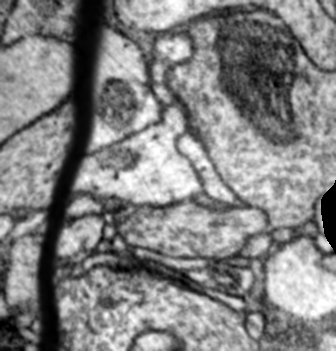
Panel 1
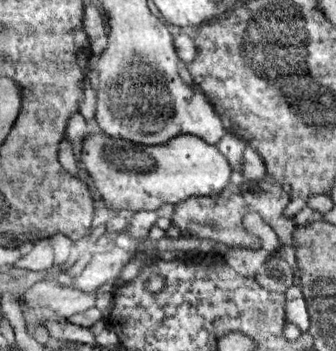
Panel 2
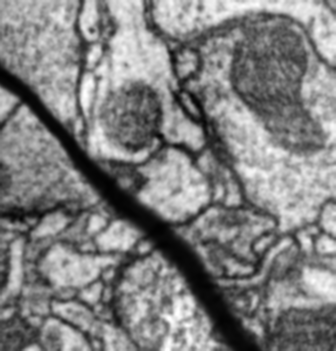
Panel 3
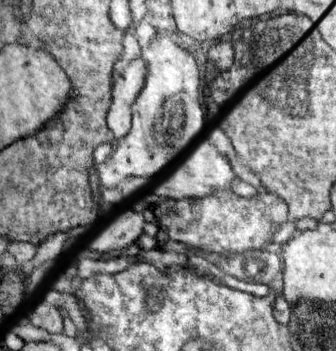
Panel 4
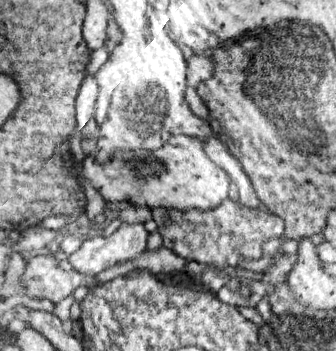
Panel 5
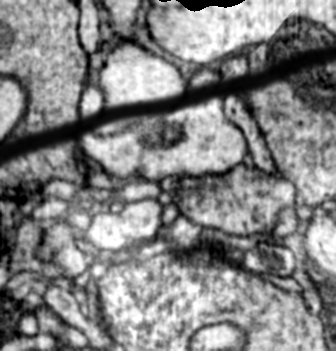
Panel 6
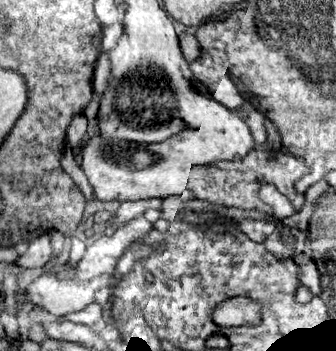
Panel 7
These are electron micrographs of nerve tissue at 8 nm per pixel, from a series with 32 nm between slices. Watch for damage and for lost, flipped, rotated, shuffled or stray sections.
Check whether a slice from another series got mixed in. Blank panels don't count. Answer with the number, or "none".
none

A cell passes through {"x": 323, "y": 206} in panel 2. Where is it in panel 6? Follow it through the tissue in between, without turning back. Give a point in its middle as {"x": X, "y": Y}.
{"x": 331, "y": 251}

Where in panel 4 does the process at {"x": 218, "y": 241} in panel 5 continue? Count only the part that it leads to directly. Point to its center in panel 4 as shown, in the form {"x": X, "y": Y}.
{"x": 225, "y": 222}

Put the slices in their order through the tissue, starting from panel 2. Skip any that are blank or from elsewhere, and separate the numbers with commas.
2, 7, 3, 5, 6, 1, 4

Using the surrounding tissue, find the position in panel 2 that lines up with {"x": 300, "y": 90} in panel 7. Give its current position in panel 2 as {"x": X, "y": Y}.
{"x": 281, "y": 117}

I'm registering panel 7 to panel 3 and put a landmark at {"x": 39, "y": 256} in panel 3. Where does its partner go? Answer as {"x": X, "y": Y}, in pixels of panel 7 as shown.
{"x": 32, "y": 284}

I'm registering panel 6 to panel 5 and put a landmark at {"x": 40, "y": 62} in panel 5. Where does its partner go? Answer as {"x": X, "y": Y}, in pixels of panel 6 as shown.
{"x": 42, "y": 69}

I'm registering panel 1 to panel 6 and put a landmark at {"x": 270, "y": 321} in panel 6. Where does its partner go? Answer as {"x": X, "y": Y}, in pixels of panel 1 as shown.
{"x": 209, "y": 333}

